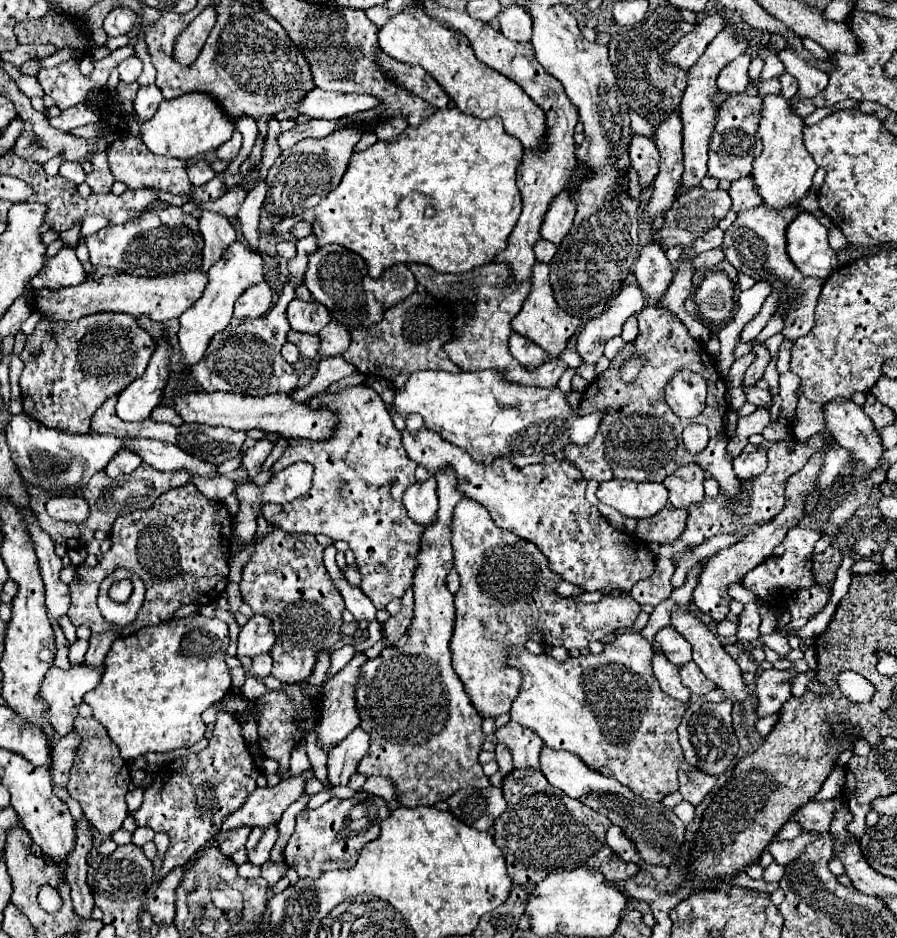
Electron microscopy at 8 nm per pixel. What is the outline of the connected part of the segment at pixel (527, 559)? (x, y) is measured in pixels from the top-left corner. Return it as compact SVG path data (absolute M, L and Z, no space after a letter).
M462 498L460 504L456 506L452 522L452 546L454 546L454 568L460 574L460 590L454 596L456 622L450 640L452 664L454 672L464 684L464 690L472 706L478 710L482 718L498 718L500 714L508 714L514 698L518 696L522 676L516 668L506 666L508 658L506 648L510 646L524 648L526 640L536 640L538 644L544 646L582 650L588 648L588 644L594 640L604 640L616 628L630 628L636 616L640 614L640 604L630 594L622 594L616 598L604 596L596 604L584 604L574 598L558 596L554 588L562 578L548 568L546 556L542 556L532 542L526 542L516 534L494 526L488 510L478 502Z

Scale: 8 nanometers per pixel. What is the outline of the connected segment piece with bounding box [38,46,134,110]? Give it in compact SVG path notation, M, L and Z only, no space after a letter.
M126 46L126 48L118 48L114 50L110 56L106 56L104 60L94 62L94 72L92 76L82 76L76 60L68 60L64 64L58 64L56 68L42 68L38 74L38 82L42 84L44 92L54 98L56 106L60 110L66 110L70 106L76 106L78 102L88 98L90 90L102 90L110 70L116 68L122 60L134 56L134 48Z

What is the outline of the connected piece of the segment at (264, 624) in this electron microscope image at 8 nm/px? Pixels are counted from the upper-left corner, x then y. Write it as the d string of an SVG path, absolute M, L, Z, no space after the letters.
M254 614L242 628L238 638L238 656L258 656L264 652L270 652L274 644L274 632L272 622L262 616Z

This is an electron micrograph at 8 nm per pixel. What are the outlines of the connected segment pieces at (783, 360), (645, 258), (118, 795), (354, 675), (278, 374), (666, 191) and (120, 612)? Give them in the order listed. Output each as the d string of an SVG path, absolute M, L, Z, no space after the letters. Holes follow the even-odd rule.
M784 342L782 346L780 346L780 356L778 356L778 362L776 362L776 368L778 368L778 374L784 374L784 372L788 372L788 364L790 364L790 348L792 348L792 344L790 342Z
M656 242L642 244L638 260L634 264L634 274L642 292L650 294L650 298L654 300L664 296L674 276L666 254L660 252L660 246Z
M78 716L74 730L80 736L80 746L76 748L76 758L70 770L70 782L66 790L82 806L88 824L100 834L110 836L112 832L122 828L122 822L128 816L124 796L132 782L130 764L126 760L120 760L116 744L112 744L108 732L100 724L96 724L94 718Z
M358 652L336 676L332 676L326 684L324 684L324 696L322 696L322 720L316 726L316 736L318 736L318 746L322 750L332 750L334 744L340 744L358 724L358 710L356 710L356 700L354 700L354 686L360 678L360 668L366 662L366 656L362 652Z
M312 234L302 238L298 240L296 248L298 254L288 264L290 280L284 284L284 292L278 304L258 320L232 318L228 328L212 338L204 358L192 368L192 376L202 386L204 392L224 390L224 392L238 392L246 396L266 396L274 392L292 392L296 388L298 374L288 362L284 362L280 350L286 344L286 332L290 330L290 324L286 320L286 306L288 300L292 300L296 294L296 286L304 280L304 272L308 266L308 252L314 252L318 248L316 238Z
M670 112L666 120L656 128L654 144L660 152L660 174L654 182L654 192L644 208L648 222L662 210L668 210L676 198L680 178L684 172L682 164L682 120L678 112Z
M118 568L116 572L112 572L112 574L102 582L102 586L100 586L98 608L100 608L102 616L104 616L110 624L116 624L116 626L126 626L126 624L130 624L130 622L136 618L136 614L138 614L142 602L144 602L144 584L142 584L142 580L140 580L134 572L128 572L126 568ZM124 578L132 580L134 590L132 590L132 596L130 596L128 602L118 604L118 602L114 602L114 600L108 598L108 588L110 588L112 582L124 580Z

